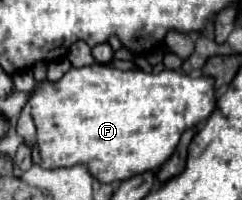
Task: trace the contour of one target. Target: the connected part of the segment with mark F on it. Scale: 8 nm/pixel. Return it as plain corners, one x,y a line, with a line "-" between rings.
89,64
85,68
71,68
59,82
49,82
43,80
35,86
33,96
29,98
29,102
25,104
19,120
17,120
17,134
25,140
25,144
31,148
31,158
35,164
39,164
41,168
61,168
61,166
75,166
75,164
87,164
89,170
93,172
93,176
101,182
115,182
115,180
127,180
135,174
143,174
147,170
155,170
159,166
163,166
167,162
167,158
175,152
177,142
181,138
181,134
187,128
197,126
203,118
207,118
211,112
215,110
215,100
213,100
213,78
209,76
201,76
201,78
191,78
187,74
181,74
177,70
163,70
159,74
147,74
143,70
119,70
119,68
111,68
111,66
103,66
103,64

